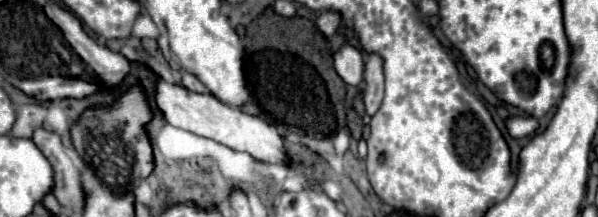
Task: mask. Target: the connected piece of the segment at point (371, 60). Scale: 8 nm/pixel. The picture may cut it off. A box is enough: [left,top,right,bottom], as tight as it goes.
[364,53,384,115]

